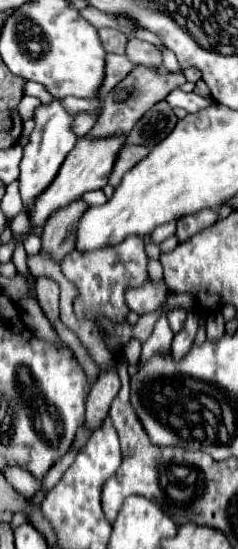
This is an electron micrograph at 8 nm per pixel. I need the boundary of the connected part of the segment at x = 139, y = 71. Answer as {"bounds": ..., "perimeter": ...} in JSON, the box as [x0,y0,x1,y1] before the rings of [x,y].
{"bounds":[85,65,187,139],"perimeter":[[[137,65],[133,69],[133,73],[129,73],[129,77],[125,77],[125,81],[121,81],[121,85],[117,85],[117,89],[113,89],[105,99],[103,99],[103,109],[101,109],[101,117],[97,119],[97,123],[93,125],[93,129],[85,135],[85,139],[103,139],[103,137],[127,137],[129,131],[133,129],[133,125],[143,117],[143,113],[147,109],[151,109],[157,101],[163,101],[173,89],[177,89],[179,85],[183,85],[187,79],[183,77],[183,73],[153,73],[151,67],[145,65]]]}

